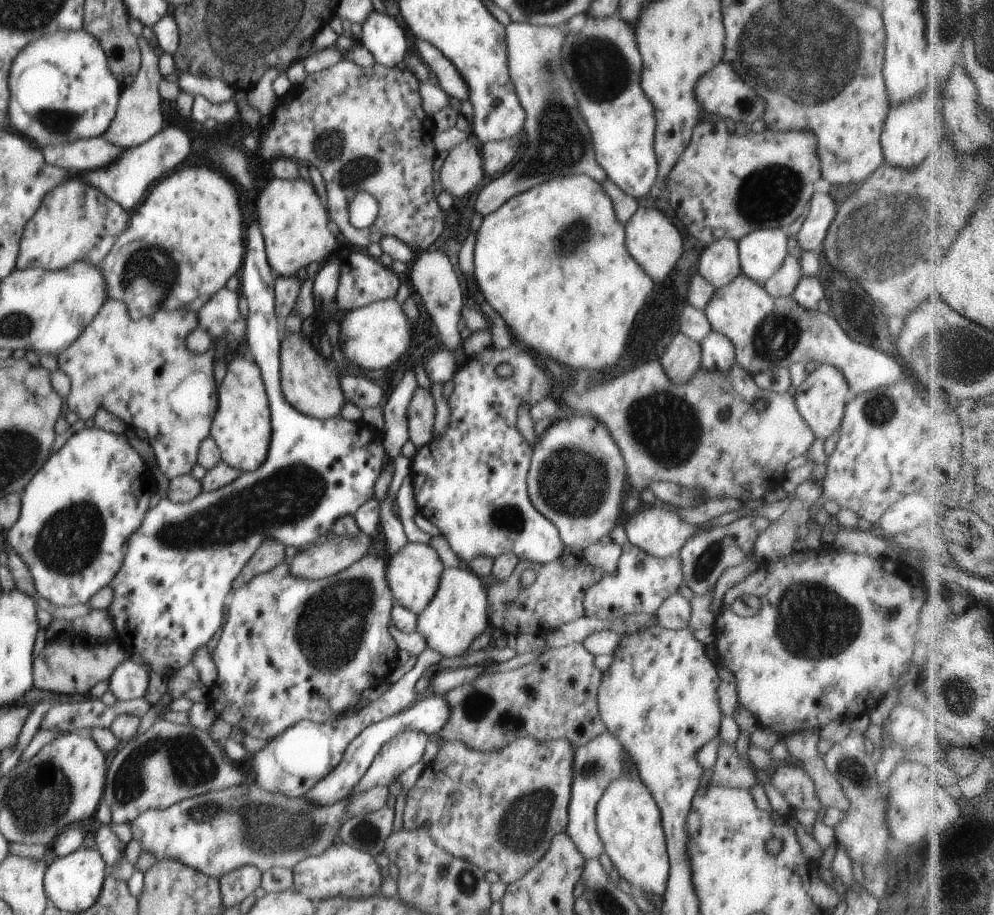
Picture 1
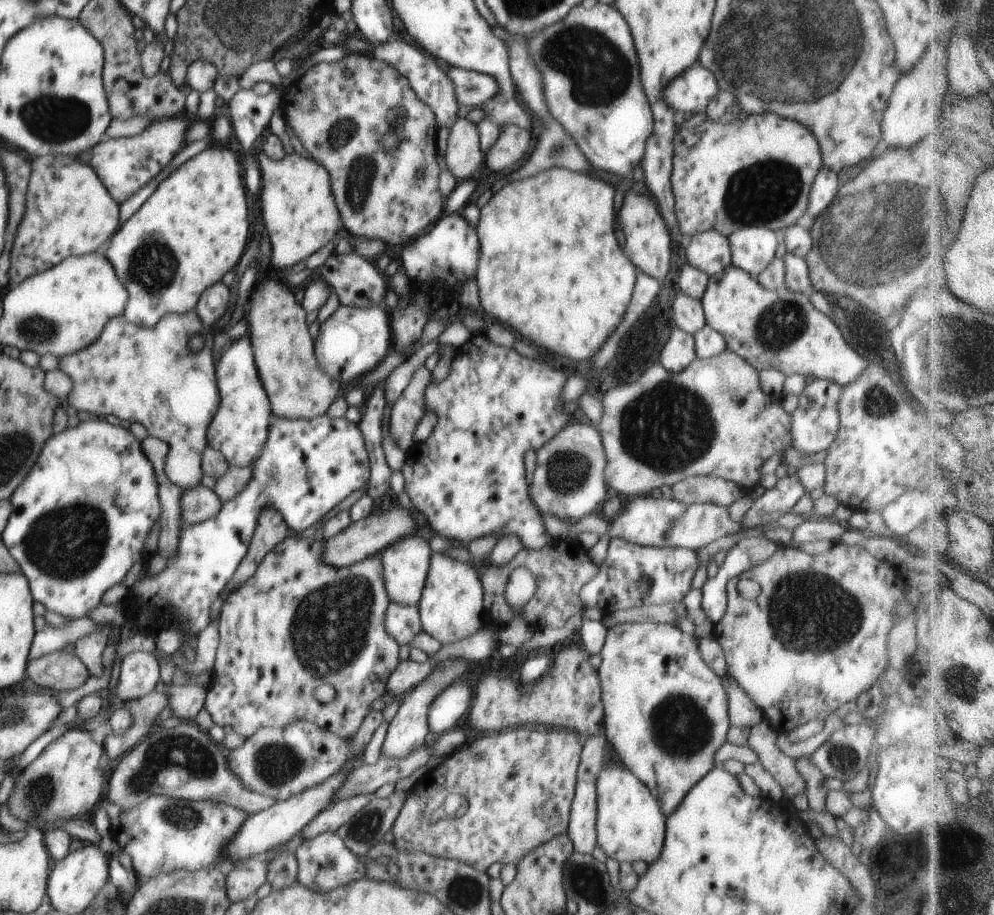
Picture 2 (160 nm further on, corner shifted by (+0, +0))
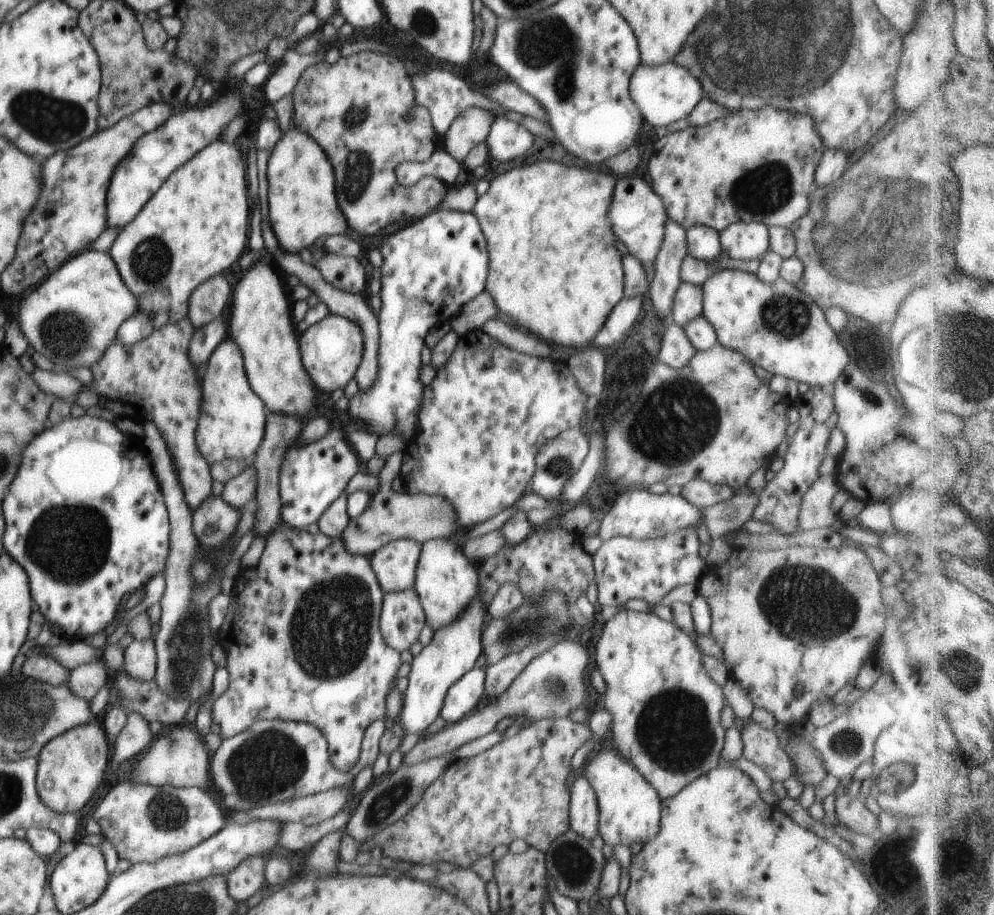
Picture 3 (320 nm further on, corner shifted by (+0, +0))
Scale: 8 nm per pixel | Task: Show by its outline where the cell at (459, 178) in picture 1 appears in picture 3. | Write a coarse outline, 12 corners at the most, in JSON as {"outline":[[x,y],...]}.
{"outline":[[474,107],[456,117],[444,150],[462,164],[495,117]]}

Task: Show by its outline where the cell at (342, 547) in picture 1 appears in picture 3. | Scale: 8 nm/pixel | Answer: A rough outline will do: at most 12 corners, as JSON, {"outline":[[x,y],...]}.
{"outline":[[403,451],[385,460],[378,492],[342,540],[370,557],[386,543],[424,544],[456,529],[446,498],[392,489]]}

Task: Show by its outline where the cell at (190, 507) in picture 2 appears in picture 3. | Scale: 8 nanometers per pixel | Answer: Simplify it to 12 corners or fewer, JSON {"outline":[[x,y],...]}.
{"outline":[[221,496],[193,511],[193,533],[214,549],[237,529],[242,511]]}

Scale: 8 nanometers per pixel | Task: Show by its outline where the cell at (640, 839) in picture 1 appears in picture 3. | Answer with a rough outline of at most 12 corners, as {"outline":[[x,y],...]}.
{"outline":[[612,750],[584,764],[612,848],[660,832],[656,789]]}

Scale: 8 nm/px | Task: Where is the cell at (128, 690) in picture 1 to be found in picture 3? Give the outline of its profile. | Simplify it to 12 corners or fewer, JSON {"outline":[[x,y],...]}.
{"outline":[[154,638],[134,639],[125,648],[130,677],[155,678]]}

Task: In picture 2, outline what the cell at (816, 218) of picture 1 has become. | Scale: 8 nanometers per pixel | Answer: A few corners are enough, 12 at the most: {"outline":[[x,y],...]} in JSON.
{"outline":[[822,166],[809,192],[813,220],[839,192],[837,172]]}

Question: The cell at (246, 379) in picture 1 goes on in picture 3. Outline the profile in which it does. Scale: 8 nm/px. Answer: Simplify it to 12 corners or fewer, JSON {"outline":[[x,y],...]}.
{"outline":[[220,341],[201,382],[197,449],[252,464],[266,406],[242,353]]}

